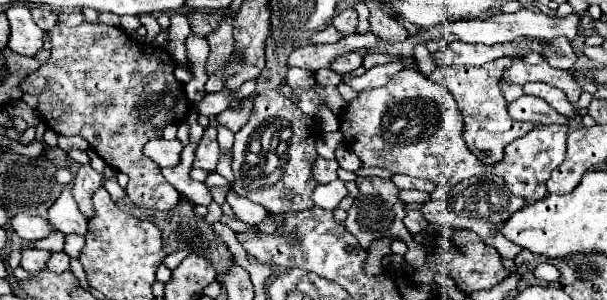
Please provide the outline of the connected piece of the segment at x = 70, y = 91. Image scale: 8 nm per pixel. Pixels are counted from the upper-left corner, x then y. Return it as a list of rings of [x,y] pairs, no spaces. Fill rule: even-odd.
[[[82,23],[78,27],[52,27],[48,31],[52,37],[52,57],[42,63],[42,67],[24,79],[24,93],[36,95],[40,105],[40,119],[58,135],[80,135],[90,147],[116,171],[124,171],[130,177],[126,187],[128,199],[138,207],[150,207],[168,211],[172,209],[180,193],[164,179],[160,167],[144,157],[142,147],[150,139],[160,139],[168,123],[180,123],[192,111],[192,103],[186,99],[184,85],[174,77],[176,63],[170,53],[162,47],[148,43],[138,43],[118,27],[108,27],[102,23]]]

